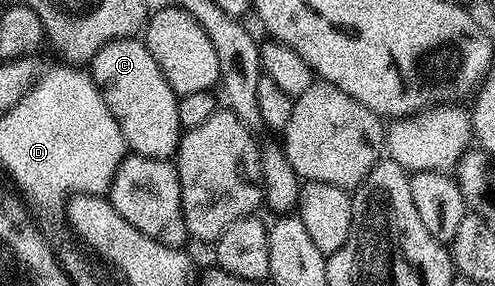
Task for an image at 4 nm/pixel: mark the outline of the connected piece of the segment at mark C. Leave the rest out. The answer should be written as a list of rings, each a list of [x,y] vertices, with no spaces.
[[[136,37],[110,41],[93,57],[90,74],[96,83],[96,88],[102,93],[114,121],[118,121],[118,129],[122,129],[125,148],[134,155],[171,160],[178,149],[182,134],[178,121],[180,100],[170,81],[166,81],[162,69],[158,69],[158,61],[154,61],[146,44]]]

